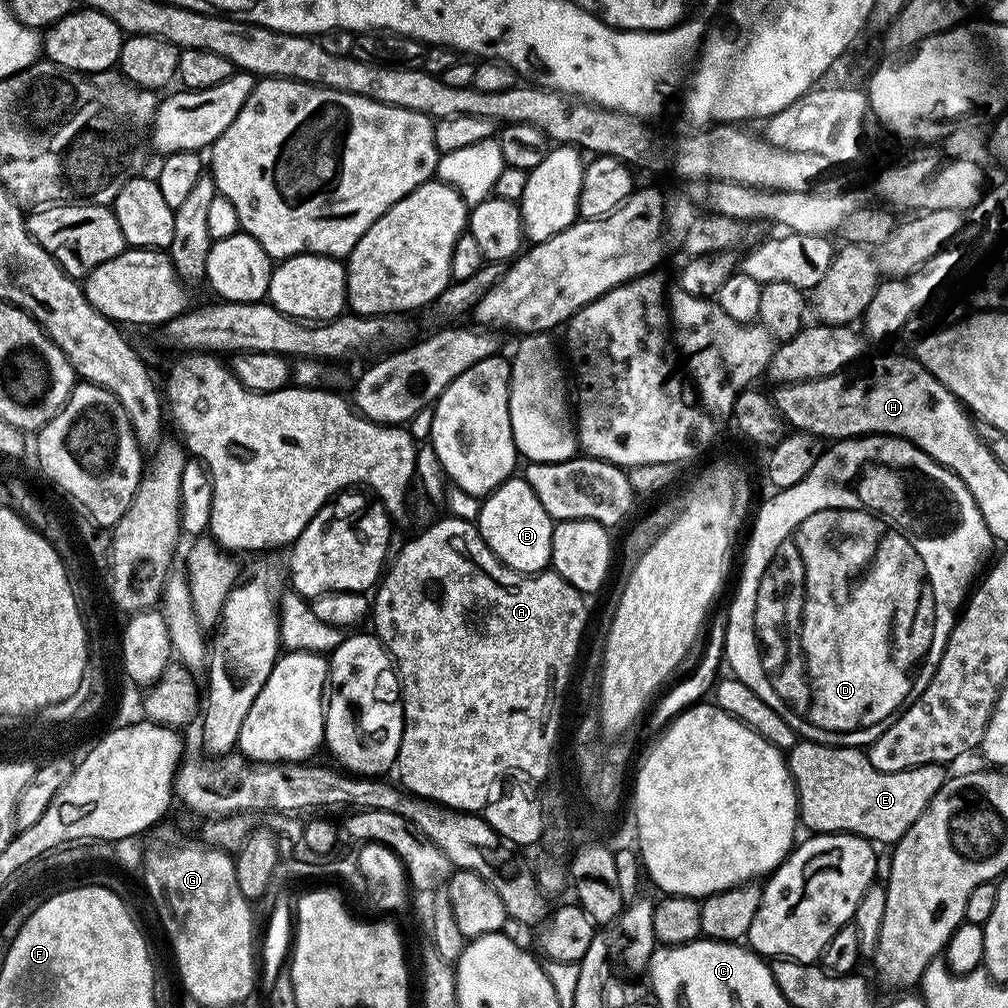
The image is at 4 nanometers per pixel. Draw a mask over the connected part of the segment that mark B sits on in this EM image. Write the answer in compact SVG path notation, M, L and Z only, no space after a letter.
M523 478L504 480L489 496L483 497L481 504L484 505L478 519L480 537L504 567L531 574L545 571L551 565L554 521L546 510L542 510L538 494L530 490Z

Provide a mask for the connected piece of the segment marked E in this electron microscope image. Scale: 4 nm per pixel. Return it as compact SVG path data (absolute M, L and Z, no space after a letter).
M801 739L786 756L788 772L796 785L798 820L812 834L822 832L851 832L877 845L895 845L918 822L918 818L930 806L934 794L942 790L946 779L946 768L942 764L923 764L897 772L874 770L867 751L859 748L838 748L835 744L819 744L813 740Z

